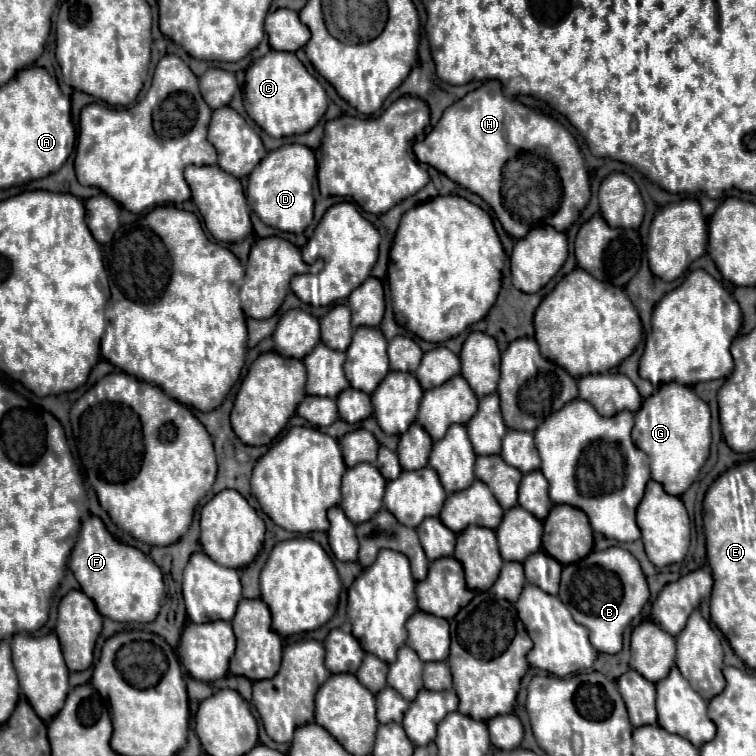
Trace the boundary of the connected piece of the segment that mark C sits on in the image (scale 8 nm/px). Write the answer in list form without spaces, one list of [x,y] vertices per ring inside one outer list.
[[[270,50],[246,70],[244,108],[248,116],[272,138],[304,134],[312,130],[328,108],[328,98],[320,82],[304,68],[292,52]]]

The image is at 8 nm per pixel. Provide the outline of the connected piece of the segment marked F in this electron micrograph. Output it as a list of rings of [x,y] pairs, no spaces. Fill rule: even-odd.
[[[88,516],[82,522],[78,542],[70,556],[70,570],[82,592],[96,604],[96,610],[116,622],[152,622],[165,598],[162,570],[150,556],[140,550],[120,544],[102,524],[98,516]]]

